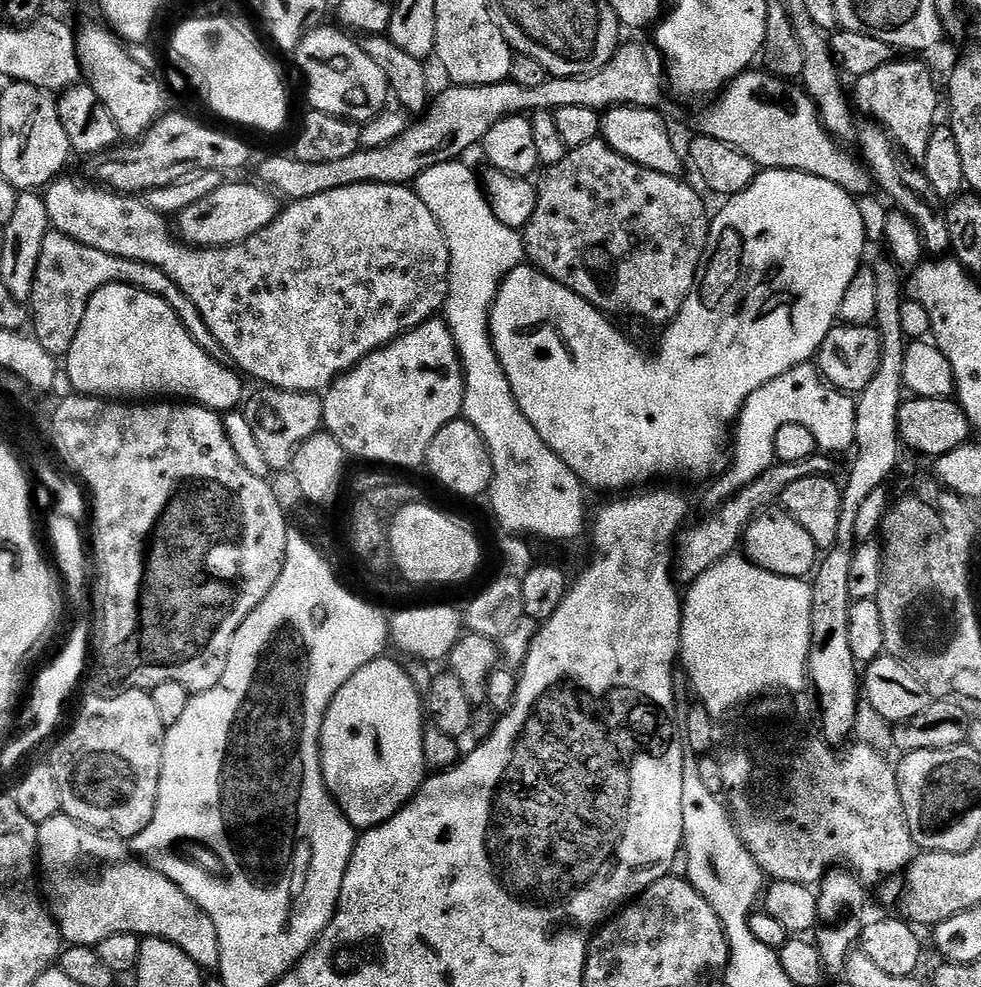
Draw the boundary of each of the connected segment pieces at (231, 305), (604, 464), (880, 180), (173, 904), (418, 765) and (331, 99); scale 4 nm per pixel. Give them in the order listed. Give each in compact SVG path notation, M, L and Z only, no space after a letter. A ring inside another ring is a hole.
M69 174L61 175L52 181L43 193L46 202L46 214L49 225L55 231L74 238L74 242L82 242L86 246L94 246L94 250L102 250L102 254L114 254L122 258L130 258L134 262L142 262L162 270L166 278L170 278L198 306L198 314L202 314L202 322L218 338L218 346L226 350L228 360L245 377L253 376L261 385L269 388L281 388L291 392L323 393L343 372L355 368L357 362L366 358L374 350L385 348L391 340L397 340L404 332L417 328L422 322L433 319L443 309L448 297L448 271L450 270L450 250L446 246L446 238L442 234L442 226L430 214L430 209L422 198L411 188L402 184L359 184L358 186L342 186L342 190L330 190L327 194L317 194L315 198L291 201L266 226L266 230L258 230L250 238L225 248L193 248L185 244L174 231L169 217L158 214L158 210L150 210L150 206L142 198L132 194L121 194L115 190L105 190L100 186L88 188L89 181L75 180Z
M770 168L761 171L754 178L754 182L746 190L742 190L742 194L727 197L723 201L724 204L720 208L720 213L711 217L708 226L708 245L704 251L704 257L700 263L700 269L696 275L696 285L692 288L690 298L686 298L686 302L682 306L679 314L673 318L672 323L663 329L664 337L660 340L660 349L657 350L656 356L647 356L638 345L632 340L627 340L609 319L605 313L596 309L593 304L586 302L586 298L582 298L578 294L574 294L574 290L570 290L566 286L562 286L558 282L554 282L546 274L542 274L531 266L521 266L514 269L509 276L505 276L504 281L500 284L500 289L496 294L496 301L492 306L492 317L490 318L490 330L492 331L492 341L494 342L494 350L498 354L498 358L504 367L506 378L510 382L510 390L514 394L514 398L518 402L518 406L522 410L522 414L526 414L526 418L530 418L530 426L534 426L534 430L538 430L538 434L542 434L542 442L546 442L546 446L550 446L550 450L554 450L554 454L558 454L558 458L562 458L562 462L566 462L566 466L570 466L570 470L574 470L574 474L580 479L580 483L585 489L596 492L612 492L608 494L616 494L619 488L628 488L624 490L636 490L647 480L652 480L655 476L708 476L716 467L721 467L720 459L725 459L726 448L724 452L724 443L730 440L730 425L739 417L742 406L746 402L746 398L750 398L750 394L754 394L754 390L758 390L758 386L766 386L766 382L774 382L774 378L778 378L782 374L786 374L786 370L794 370L794 366L799 364L807 364L819 352L822 342L826 338L826 334L830 334L830 330L837 327L840 320L840 307L842 306L842 298L846 298L846 290L850 287L850 282L854 282L854 274L859 272L862 267L860 259L864 256L864 216L860 213L857 201L846 190L842 190L838 186L834 186L834 182L826 182L826 178L814 178L810 174L802 174L801 172L791 172L790 170L782 170L781 168Z
M864 122L856 129L856 144L859 155L866 165L877 189L881 188L895 207L904 212L920 232L920 241L928 254L944 254L951 249L948 217L942 207L942 201L927 181L926 174L915 163L909 162L892 143L891 136L875 122ZM868 123L868 124L864 124ZM941 207L941 208L940 208Z
M63 814L50 818L46 822L42 822L38 827L40 829L40 833L38 834L38 842L40 843L38 849L38 872L42 877L42 892L46 897L48 910L60 928L61 937L63 937L69 945L77 944L78 946L90 948L98 942L102 942L102 938L110 938L110 934L134 934L141 938L153 936L154 938L162 938L166 942L174 942L174 946L178 946L186 954L190 954L190 958L201 970L219 969L220 947L218 946L218 930L214 930L214 922L210 922L210 918L207 914L186 894L182 894L182 890L178 886L174 886L174 882L170 882L170 878L158 874L158 870L154 870L150 865L133 855L127 843L121 842L111 835L97 832L94 828L86 828L76 820L71 820L69 816Z
M381 658L362 666L330 702L320 735L324 784L357 830L377 828L412 801L426 779L422 740L426 704L403 663Z
M321 26L307 32L294 53L294 59L300 63L304 80L308 83L311 107L315 111L341 116L353 122L375 120L385 111L387 104L384 103L390 100L386 74L382 74L374 58L370 58L370 54L366 54L366 50L362 50L347 31L336 26L328 27Z

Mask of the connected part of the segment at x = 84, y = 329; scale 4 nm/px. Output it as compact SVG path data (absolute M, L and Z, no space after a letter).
M108 284L90 298L82 326L78 326L78 338L74 338L74 346L70 346L68 351L66 369L79 395L99 396L117 402L179 398L184 402L200 404L211 412L227 414L239 409L246 396L245 381L239 371L206 354L206 350L190 338L178 314L174 314L162 298L143 292L141 288L132 288L129 284Z

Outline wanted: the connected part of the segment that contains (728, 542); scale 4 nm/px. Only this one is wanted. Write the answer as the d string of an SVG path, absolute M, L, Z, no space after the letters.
M817 454L806 458L806 462L794 462L793 464L773 464L762 478L746 485L738 494L734 494L726 503L715 509L713 516L705 518L701 524L685 527L681 531L674 544L674 576L681 585L693 584L710 566L722 562L727 556L733 555L741 547L744 532L750 526L750 522L759 516L761 512L771 509L779 501L782 490L790 486L790 482L798 482L798 478L807 476L832 476L835 473L836 464L831 455Z

